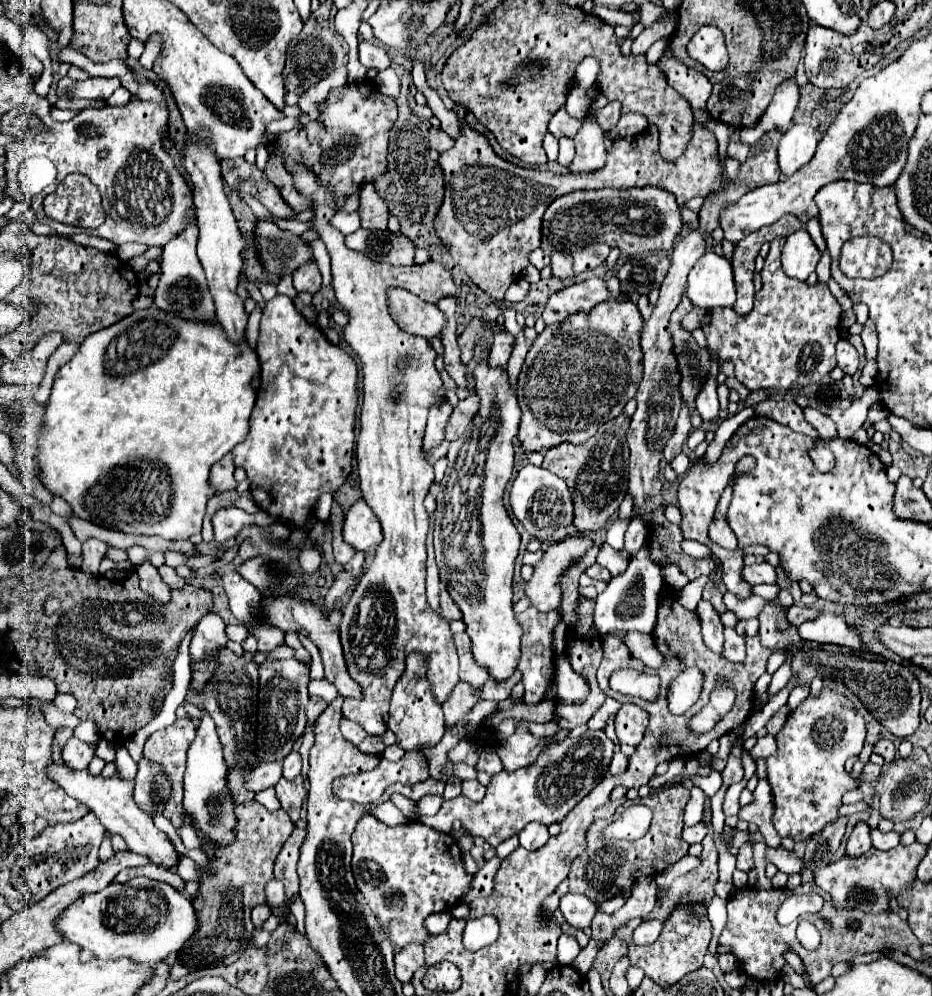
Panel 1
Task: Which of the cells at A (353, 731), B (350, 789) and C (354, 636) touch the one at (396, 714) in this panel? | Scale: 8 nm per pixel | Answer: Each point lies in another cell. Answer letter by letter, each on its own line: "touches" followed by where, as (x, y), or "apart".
A: apart
B: touches (414, 750)
C: touches (401, 674)

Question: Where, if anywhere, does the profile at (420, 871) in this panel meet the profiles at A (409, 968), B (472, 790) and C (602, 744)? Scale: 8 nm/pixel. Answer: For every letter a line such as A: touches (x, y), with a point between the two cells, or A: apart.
A: touches (408, 945)
B: apart
C: touches (432, 827)

